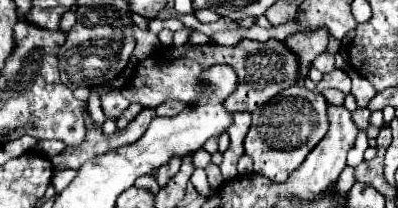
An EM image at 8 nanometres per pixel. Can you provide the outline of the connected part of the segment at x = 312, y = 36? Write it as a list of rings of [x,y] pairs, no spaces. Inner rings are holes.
[[[317,27],[315,31],[311,29],[297,31],[295,35],[285,39],[285,45],[301,55],[301,77],[307,77],[311,61],[327,49],[327,43],[329,43],[329,31],[325,31],[325,27]]]

